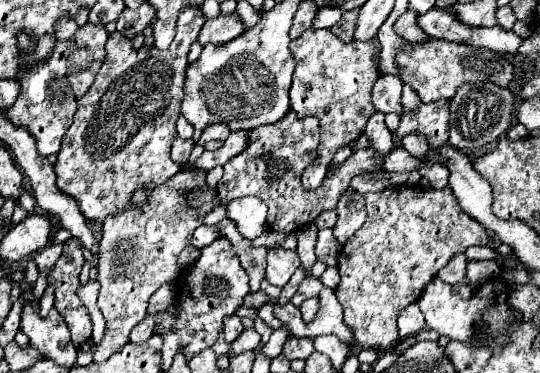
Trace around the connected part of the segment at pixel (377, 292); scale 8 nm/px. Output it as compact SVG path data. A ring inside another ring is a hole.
M390 186L382 192L366 194L366 210L368 218L362 228L348 238L344 248L340 250L338 270L340 284L334 290L338 302L344 308L344 322L352 328L356 342L362 348L374 350L392 350L400 338L396 330L398 314L412 302L420 298L426 284L438 274L440 268L448 264L448 260L456 254L462 254L466 248L478 244L484 246L488 242L486 228L472 220L458 204L454 192L450 188L434 190L434 188L416 188L416 186Z

